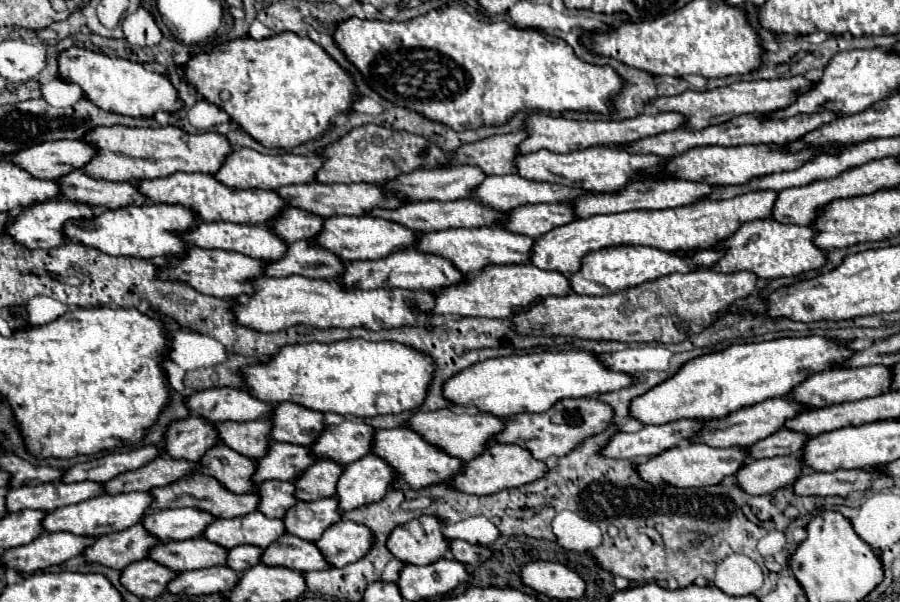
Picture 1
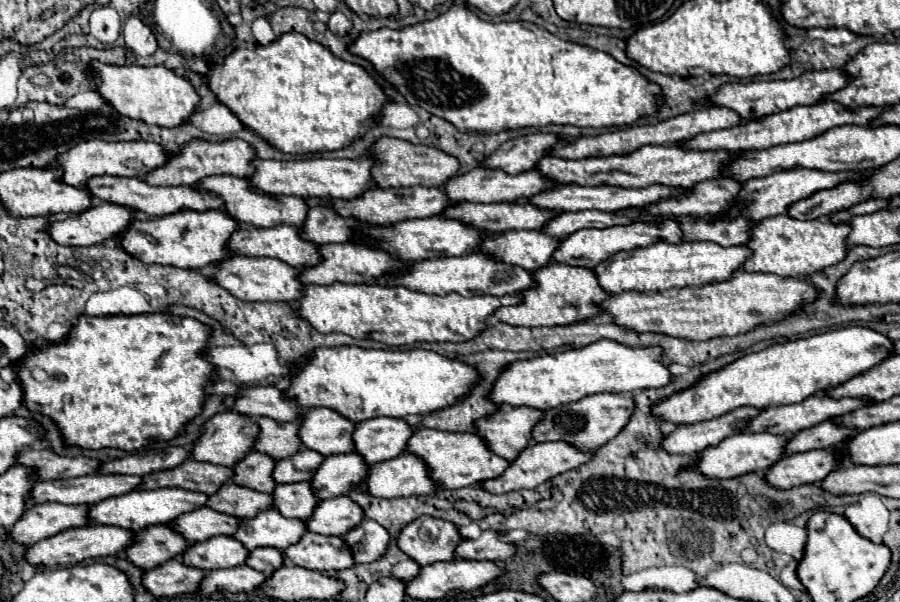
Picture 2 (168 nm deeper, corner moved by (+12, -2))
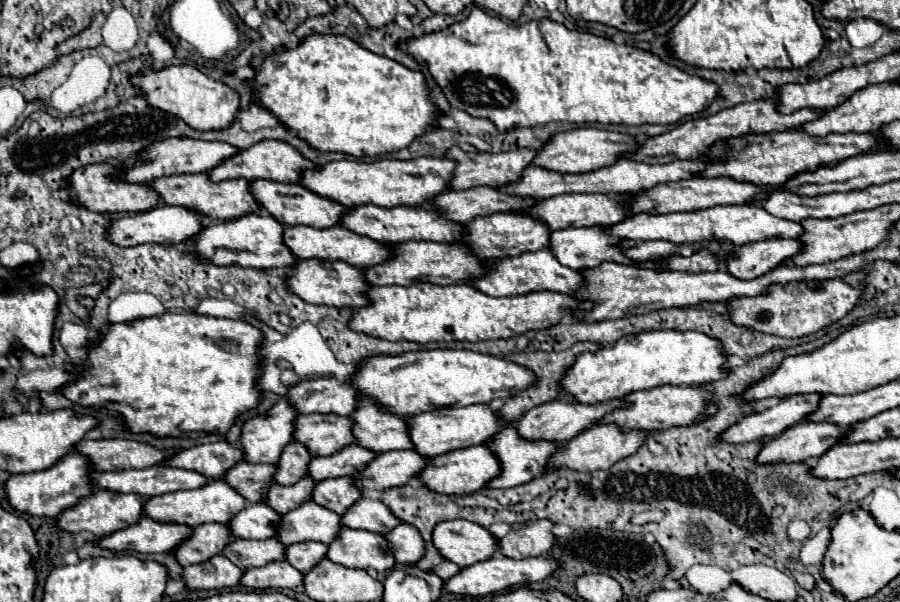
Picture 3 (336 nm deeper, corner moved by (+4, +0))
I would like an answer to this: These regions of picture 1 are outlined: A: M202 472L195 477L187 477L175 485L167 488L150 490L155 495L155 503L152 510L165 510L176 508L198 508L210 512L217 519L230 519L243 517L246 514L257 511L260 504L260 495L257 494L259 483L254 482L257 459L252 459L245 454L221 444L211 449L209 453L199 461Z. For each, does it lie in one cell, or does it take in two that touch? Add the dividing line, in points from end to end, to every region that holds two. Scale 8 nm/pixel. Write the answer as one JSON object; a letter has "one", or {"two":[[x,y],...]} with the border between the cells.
{"A":{"two":[[201,472],[215,477],[235,493],[255,492]]}}

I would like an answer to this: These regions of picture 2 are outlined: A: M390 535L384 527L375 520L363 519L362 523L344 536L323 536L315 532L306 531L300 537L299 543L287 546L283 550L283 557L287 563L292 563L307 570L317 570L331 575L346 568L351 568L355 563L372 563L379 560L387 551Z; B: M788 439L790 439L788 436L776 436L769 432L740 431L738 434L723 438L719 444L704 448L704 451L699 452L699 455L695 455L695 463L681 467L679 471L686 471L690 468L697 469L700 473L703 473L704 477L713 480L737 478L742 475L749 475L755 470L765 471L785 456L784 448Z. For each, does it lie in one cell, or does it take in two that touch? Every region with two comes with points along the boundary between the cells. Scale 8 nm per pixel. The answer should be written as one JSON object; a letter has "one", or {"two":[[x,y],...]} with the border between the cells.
{"A":{"two":[[341,536],[341,540],[350,550],[351,557],[355,562]]},"B":"one"}

